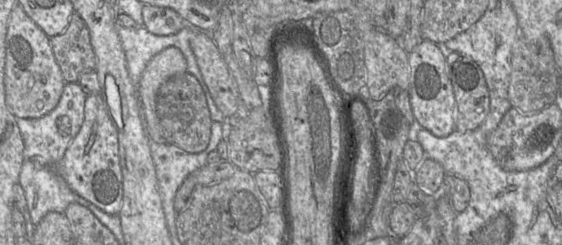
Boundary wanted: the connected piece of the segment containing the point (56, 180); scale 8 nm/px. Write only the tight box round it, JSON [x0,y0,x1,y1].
[16,83,91,225]

